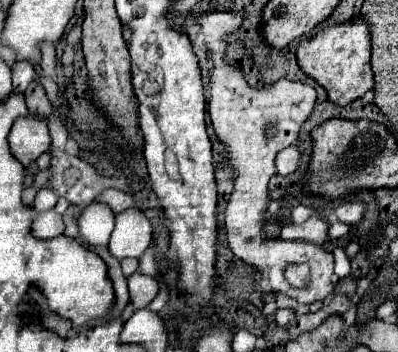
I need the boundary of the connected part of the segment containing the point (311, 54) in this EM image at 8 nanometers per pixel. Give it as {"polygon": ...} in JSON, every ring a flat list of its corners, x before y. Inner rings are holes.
{"polygon":[[362,17,318,31,312,39,300,43,296,57,300,69,326,89,332,103,348,105,374,87,370,73,370,29]]}

